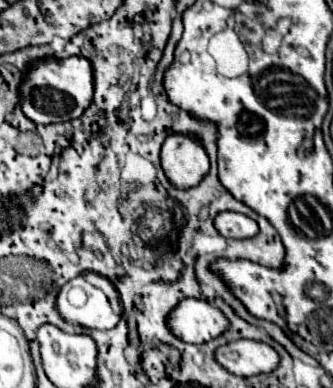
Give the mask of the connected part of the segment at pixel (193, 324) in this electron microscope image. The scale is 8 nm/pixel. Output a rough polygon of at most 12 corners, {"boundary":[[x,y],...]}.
{"boundary":[[183,299],[169,317],[187,343],[205,343],[231,327],[205,299]]}

